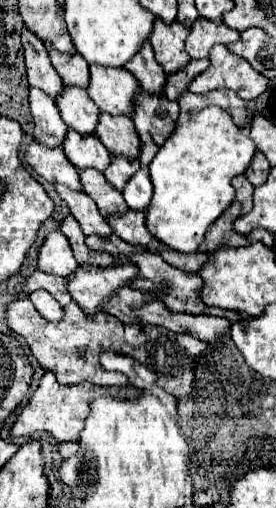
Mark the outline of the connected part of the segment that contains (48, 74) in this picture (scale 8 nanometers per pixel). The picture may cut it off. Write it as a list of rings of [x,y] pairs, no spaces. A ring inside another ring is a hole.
[[[24,27],[22,45],[26,51],[24,57],[26,57],[28,83],[32,87],[42,89],[52,99],[60,97],[60,93],[64,91],[64,83],[60,81],[60,75],[56,73],[56,69],[52,69],[52,61],[48,61],[48,51],[46,51],[44,43]]]

